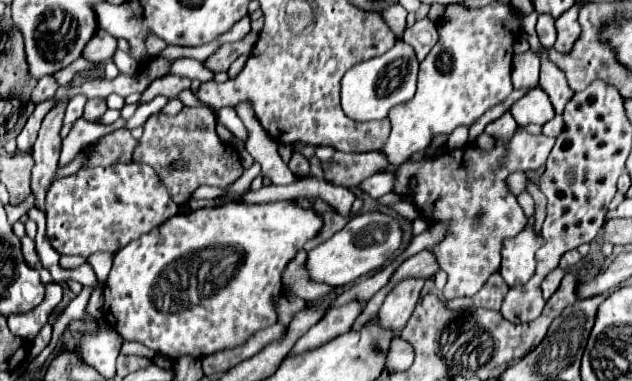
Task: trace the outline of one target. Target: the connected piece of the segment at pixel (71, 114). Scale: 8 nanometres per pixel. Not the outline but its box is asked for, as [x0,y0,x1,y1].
[60,95,86,139]

